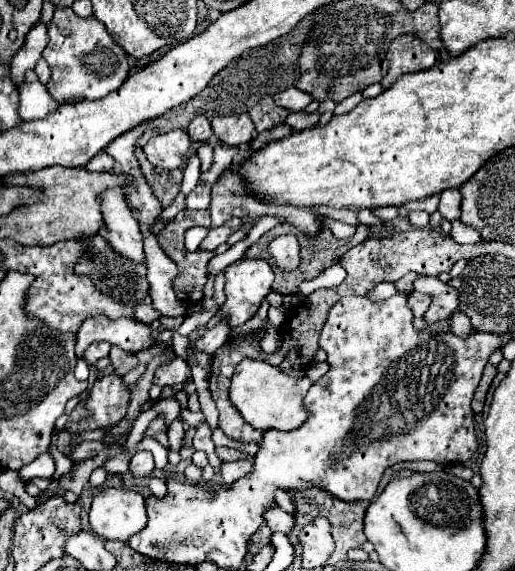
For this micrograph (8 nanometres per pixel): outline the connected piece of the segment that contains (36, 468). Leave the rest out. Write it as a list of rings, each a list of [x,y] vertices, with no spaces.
[[[51,448],[47,450],[47,454],[39,454],[37,460],[23,466],[19,470],[21,478],[27,480],[27,478],[51,478],[54,475],[56,467],[51,456]]]

